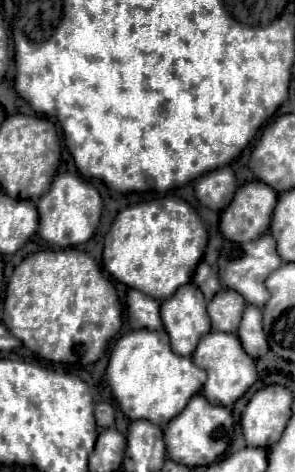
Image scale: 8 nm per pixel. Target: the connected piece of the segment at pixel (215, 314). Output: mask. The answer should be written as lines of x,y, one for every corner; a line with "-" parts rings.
227,288
219,290
217,296
213,296
213,300
207,304
211,328
219,332
237,332
243,308
245,308
245,300
239,292

